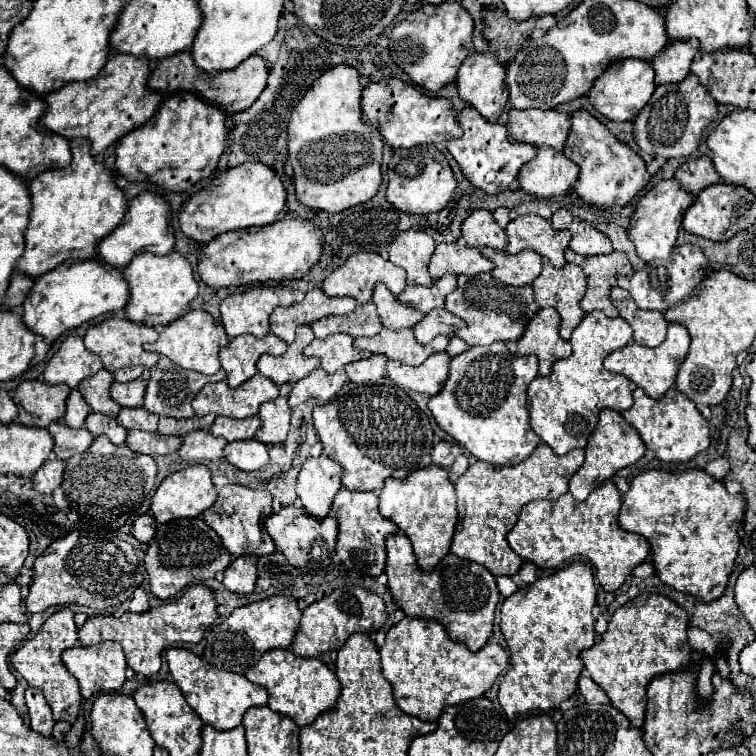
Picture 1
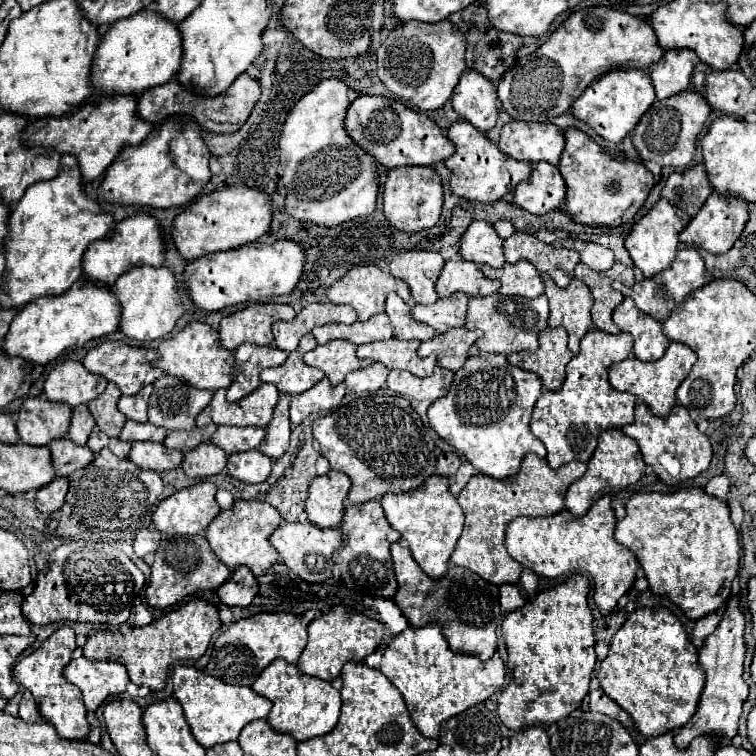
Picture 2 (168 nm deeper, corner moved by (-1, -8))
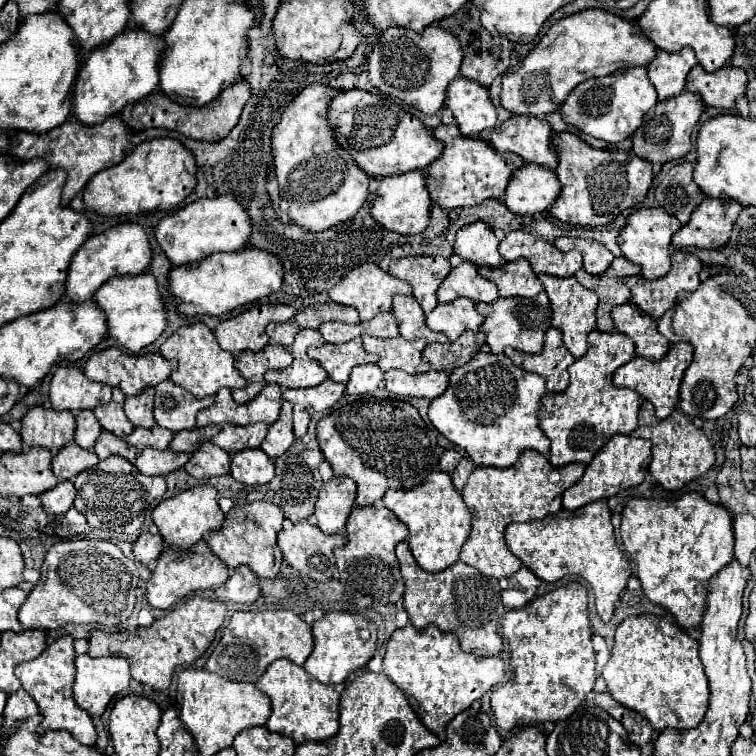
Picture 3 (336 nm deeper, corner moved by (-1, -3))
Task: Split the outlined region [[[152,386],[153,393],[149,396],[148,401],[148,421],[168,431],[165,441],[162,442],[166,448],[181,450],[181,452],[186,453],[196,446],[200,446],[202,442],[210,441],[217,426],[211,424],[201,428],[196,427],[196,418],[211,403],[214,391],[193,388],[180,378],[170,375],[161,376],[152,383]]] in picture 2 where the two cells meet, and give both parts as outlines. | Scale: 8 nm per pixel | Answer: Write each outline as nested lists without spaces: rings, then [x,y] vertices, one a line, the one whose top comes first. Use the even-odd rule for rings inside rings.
[[[163,375],[152,383],[148,421],[165,431],[193,430],[198,414],[211,403],[212,390],[189,386],[180,378]]]
[[[207,425],[204,427],[195,427],[193,430],[173,430],[168,431],[165,441],[162,444],[169,449],[181,450],[181,452],[189,452],[196,446],[200,446],[202,442],[210,441],[213,433],[215,433],[216,425]]]

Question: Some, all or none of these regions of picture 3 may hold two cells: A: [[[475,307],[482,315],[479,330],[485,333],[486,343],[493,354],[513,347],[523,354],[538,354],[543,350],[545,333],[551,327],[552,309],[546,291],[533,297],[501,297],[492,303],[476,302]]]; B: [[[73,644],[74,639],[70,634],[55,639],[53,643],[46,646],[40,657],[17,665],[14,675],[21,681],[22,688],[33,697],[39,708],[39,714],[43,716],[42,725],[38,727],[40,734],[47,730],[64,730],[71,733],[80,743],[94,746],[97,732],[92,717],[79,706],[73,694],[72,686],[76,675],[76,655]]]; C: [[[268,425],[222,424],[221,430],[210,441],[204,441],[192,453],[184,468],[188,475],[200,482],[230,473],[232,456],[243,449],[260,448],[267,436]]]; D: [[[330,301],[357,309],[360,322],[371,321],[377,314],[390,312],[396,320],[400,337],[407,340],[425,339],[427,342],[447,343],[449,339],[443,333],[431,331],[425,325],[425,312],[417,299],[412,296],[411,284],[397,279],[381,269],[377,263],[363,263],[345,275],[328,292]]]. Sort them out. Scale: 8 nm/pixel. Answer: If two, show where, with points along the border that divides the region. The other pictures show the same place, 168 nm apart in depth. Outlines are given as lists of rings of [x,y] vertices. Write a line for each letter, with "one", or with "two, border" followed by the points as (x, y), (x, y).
A: one
B: one
C: two, border (209, 442), (216, 444), (231, 456)
D: two, border (411, 295), (397, 293), (391, 300), (390, 311)

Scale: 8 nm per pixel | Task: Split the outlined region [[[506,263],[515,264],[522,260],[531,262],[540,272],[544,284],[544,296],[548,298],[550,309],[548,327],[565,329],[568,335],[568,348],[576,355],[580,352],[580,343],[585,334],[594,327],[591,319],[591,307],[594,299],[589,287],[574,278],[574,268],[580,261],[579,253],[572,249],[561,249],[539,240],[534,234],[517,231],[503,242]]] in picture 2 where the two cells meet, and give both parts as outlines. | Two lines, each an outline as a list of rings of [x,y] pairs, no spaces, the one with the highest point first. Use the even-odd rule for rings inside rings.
[[[517,231],[503,242],[506,263],[522,260],[531,262],[540,275],[547,274],[560,288],[566,288],[574,279],[574,268],[580,261],[579,253],[561,249],[539,240],[534,234]]]
[[[547,274],[541,275],[544,284],[544,296],[548,298],[548,306],[550,309],[548,318],[548,327],[565,329],[568,335],[568,348],[571,353],[576,355],[580,352],[580,343],[585,334],[594,327],[591,319],[591,307],[593,307],[594,299],[589,291],[589,287],[574,278],[573,281],[566,286],[560,288],[555,284],[551,276]]]

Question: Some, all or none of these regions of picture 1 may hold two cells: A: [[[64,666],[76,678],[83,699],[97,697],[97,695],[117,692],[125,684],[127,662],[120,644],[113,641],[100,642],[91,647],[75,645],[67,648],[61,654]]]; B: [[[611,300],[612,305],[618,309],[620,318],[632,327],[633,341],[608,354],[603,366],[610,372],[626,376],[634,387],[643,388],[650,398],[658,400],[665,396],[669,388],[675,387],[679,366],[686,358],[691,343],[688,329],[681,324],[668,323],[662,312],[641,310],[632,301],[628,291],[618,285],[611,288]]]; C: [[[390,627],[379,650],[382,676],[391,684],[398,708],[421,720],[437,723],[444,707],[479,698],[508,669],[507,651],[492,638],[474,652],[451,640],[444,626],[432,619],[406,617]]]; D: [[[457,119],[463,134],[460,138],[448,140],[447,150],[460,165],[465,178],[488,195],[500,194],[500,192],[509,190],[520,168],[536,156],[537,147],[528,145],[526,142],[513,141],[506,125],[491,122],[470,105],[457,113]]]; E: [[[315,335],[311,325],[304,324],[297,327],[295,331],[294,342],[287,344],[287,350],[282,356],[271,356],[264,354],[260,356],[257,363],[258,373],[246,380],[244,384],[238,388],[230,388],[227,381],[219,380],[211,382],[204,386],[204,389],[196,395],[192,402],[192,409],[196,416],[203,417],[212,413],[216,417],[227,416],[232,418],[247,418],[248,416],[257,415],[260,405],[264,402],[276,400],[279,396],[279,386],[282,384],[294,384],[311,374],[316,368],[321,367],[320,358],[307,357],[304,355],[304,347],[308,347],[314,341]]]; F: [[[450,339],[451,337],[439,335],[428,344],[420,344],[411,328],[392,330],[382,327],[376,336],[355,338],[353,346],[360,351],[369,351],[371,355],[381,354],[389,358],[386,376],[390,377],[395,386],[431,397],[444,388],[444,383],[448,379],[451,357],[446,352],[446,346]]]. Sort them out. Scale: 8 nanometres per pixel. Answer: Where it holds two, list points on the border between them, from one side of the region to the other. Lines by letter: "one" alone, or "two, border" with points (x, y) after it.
A: one
B: two, border (669, 323), (665, 337), (658, 345), (646, 346), (632, 342)
C: one
D: one
E: two, border (258, 373), (268, 377), (278, 387)
F: two, border (445, 351), (431, 353), (419, 365), (415, 366), (397, 359), (389, 360)

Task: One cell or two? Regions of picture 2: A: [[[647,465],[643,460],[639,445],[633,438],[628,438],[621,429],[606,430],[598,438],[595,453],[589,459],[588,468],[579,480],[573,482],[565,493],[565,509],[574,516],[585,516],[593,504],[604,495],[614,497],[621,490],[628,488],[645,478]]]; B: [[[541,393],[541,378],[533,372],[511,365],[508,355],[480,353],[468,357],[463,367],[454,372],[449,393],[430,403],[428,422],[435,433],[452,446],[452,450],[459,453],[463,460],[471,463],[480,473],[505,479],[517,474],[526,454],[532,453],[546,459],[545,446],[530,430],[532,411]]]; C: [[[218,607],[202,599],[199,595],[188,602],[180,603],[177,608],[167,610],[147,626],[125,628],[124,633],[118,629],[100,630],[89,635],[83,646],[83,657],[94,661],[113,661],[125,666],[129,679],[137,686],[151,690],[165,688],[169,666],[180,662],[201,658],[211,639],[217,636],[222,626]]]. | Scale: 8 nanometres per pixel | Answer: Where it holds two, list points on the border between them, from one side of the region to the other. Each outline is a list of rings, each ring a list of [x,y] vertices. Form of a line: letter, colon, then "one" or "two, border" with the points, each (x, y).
A: one
B: one
C: one

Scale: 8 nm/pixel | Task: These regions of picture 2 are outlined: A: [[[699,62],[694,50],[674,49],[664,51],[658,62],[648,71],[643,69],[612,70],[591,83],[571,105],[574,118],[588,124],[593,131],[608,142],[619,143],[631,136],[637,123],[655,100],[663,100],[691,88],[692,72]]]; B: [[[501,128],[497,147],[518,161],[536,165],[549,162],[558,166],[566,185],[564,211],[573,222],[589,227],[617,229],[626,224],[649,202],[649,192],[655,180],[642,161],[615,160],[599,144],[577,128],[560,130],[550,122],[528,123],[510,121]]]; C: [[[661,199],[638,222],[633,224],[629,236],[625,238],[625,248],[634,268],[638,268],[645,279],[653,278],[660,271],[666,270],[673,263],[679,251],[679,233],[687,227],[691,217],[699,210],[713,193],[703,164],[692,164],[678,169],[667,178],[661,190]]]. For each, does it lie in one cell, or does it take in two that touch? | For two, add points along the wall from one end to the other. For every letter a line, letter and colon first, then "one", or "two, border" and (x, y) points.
A: two, border (648, 71), (647, 73), (656, 98)
B: two, border (563, 131), (564, 146), (560, 153), (558, 165)
C: two, border (661, 199), (666, 199), (674, 207), (684, 211), (690, 217)

